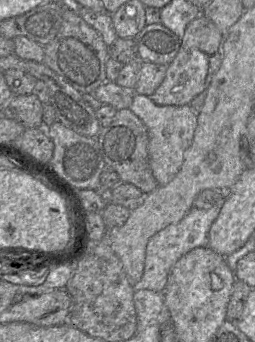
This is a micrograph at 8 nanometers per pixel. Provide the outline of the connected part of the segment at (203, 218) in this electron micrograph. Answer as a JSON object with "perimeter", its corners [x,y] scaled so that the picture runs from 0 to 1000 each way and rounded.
{"perimeter":[[[859,585],[820,611],[753,608],[702,649],[667,655],[604,684],[573,719],[569,781],[553,816],[522,830],[525,851],[553,845],[639,854],[659,804],[686,769],[725,743],[776,722],[816,719],[816,684],[878,594]]]}

